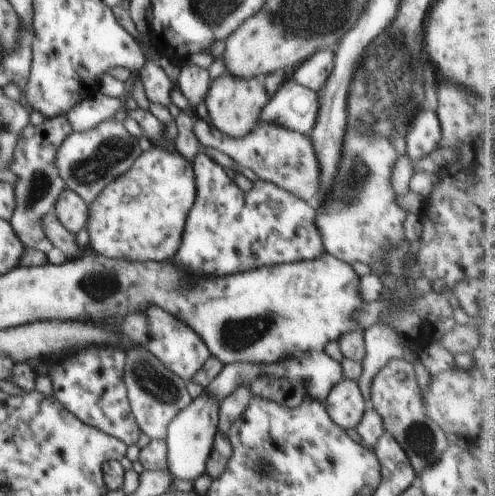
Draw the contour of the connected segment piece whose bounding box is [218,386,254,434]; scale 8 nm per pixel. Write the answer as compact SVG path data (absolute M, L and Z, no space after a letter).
M240 386L240 388L233 390L232 394L229 394L220 401L218 431L224 432L224 434L230 432L230 426L232 426L236 420L242 418L242 414L248 410L248 404L250 404L250 399L253 395L254 388Z

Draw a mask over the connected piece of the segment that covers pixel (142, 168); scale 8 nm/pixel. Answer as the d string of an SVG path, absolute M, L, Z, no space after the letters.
M152 147L142 151L134 164L120 176L109 182L96 200L89 205L87 230L88 248L111 259L124 259L130 262L162 262L172 258L178 250L180 236L184 232L186 216L196 202L196 186L193 165L178 151Z

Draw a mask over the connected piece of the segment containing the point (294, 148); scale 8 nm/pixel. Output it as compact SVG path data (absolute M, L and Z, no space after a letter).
M200 118L194 120L194 136L204 148L213 148L230 156L237 164L250 168L258 178L271 182L299 199L314 203L319 195L320 166L309 135L276 126L276 124L258 124L246 136L227 139L221 131L209 121Z

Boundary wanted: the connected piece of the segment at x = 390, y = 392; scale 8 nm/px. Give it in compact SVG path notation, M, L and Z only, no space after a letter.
M406 359L390 360L370 383L371 408L382 417L382 426L390 433L406 453L416 474L434 466L444 450L450 446L446 434L436 422L427 417L413 364Z

